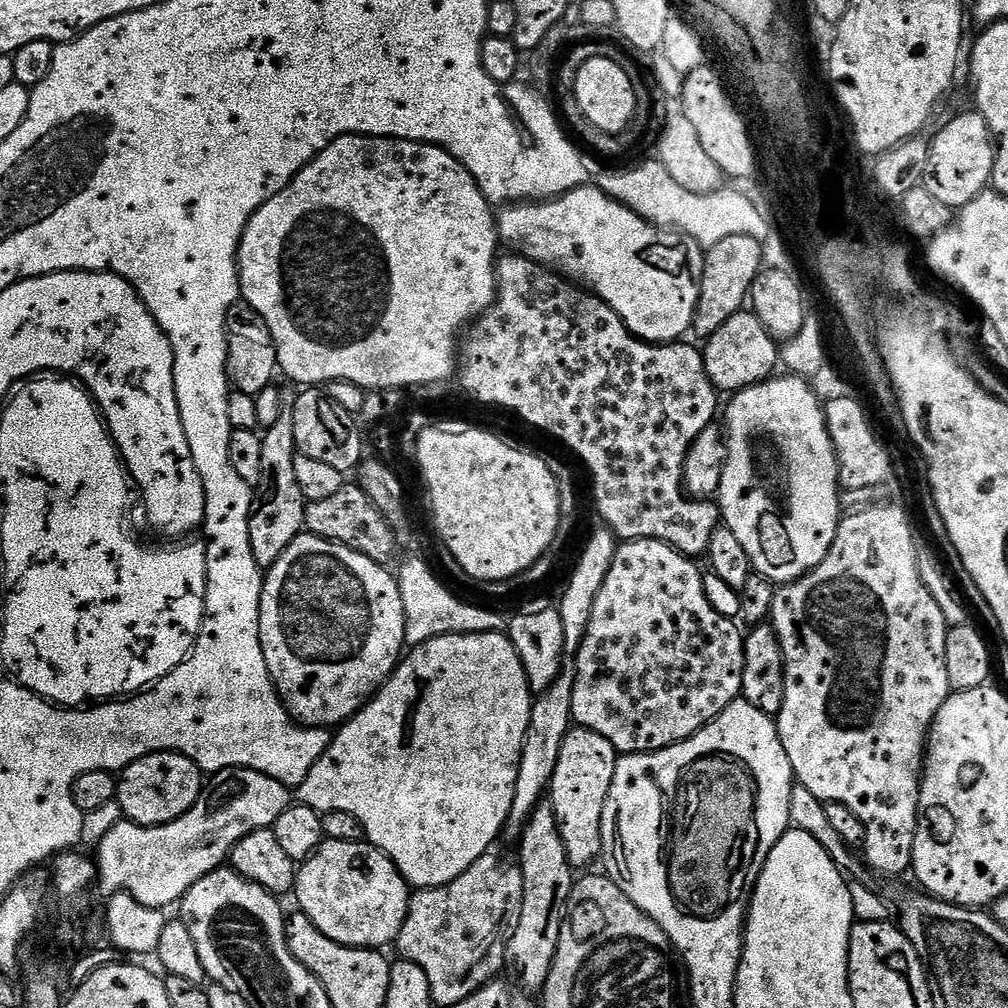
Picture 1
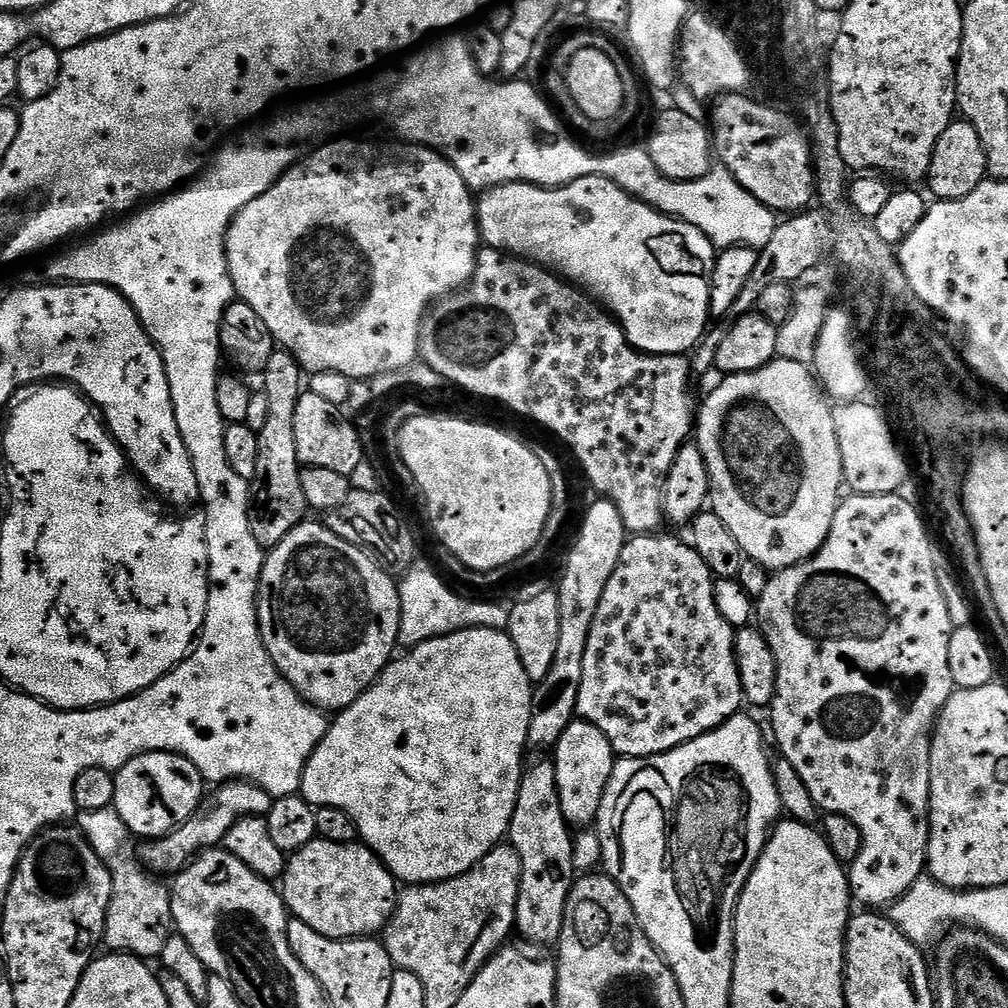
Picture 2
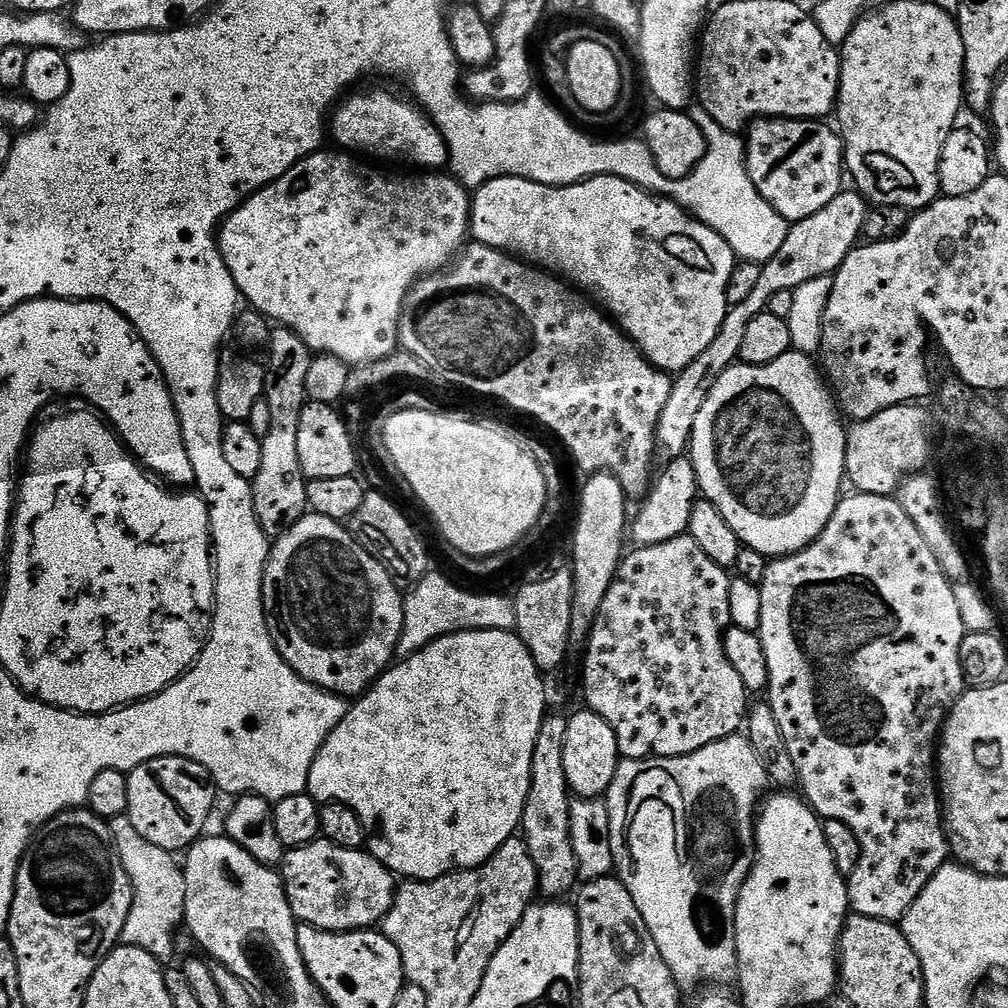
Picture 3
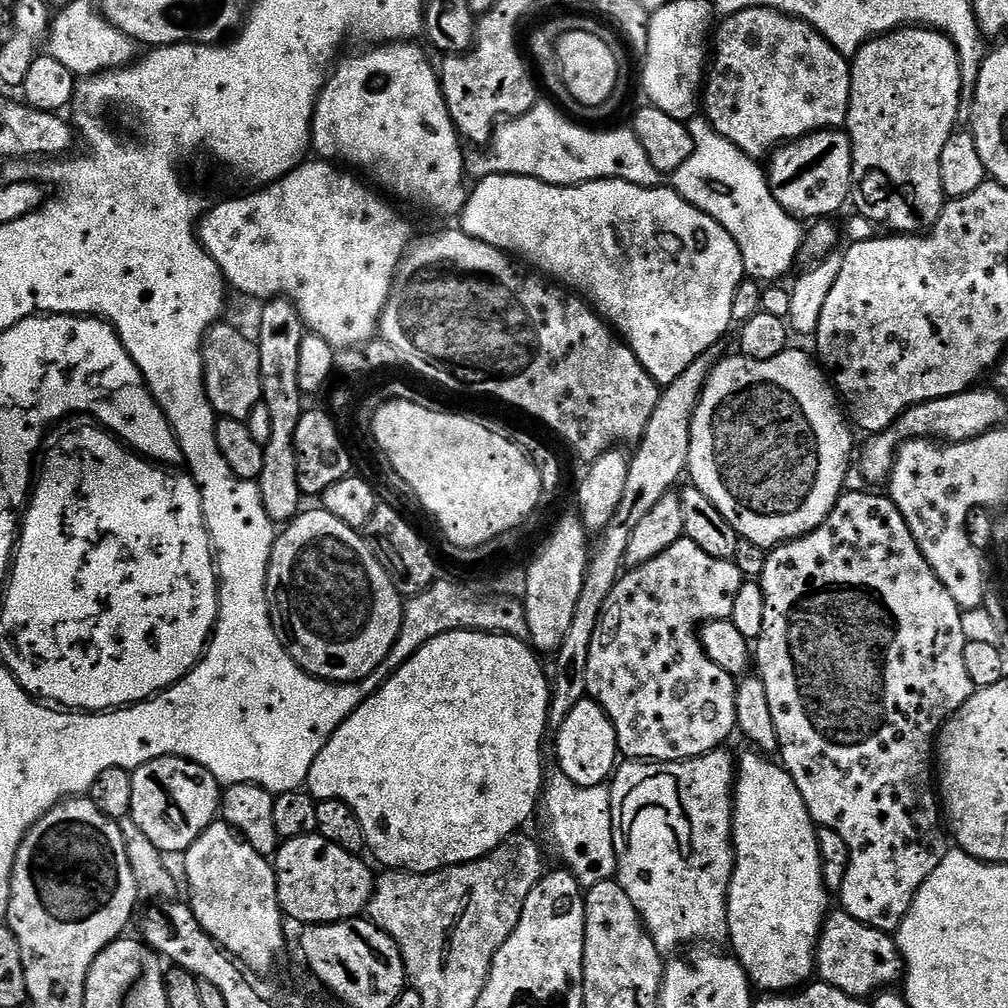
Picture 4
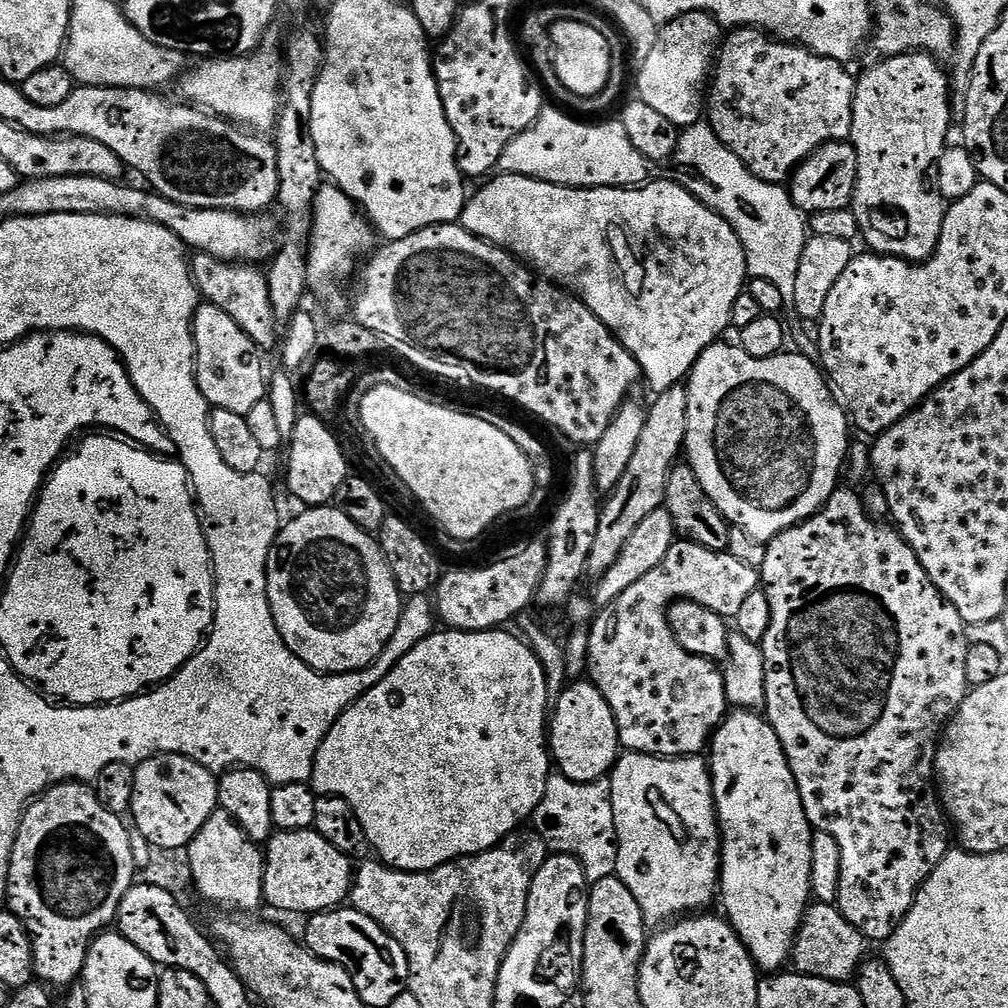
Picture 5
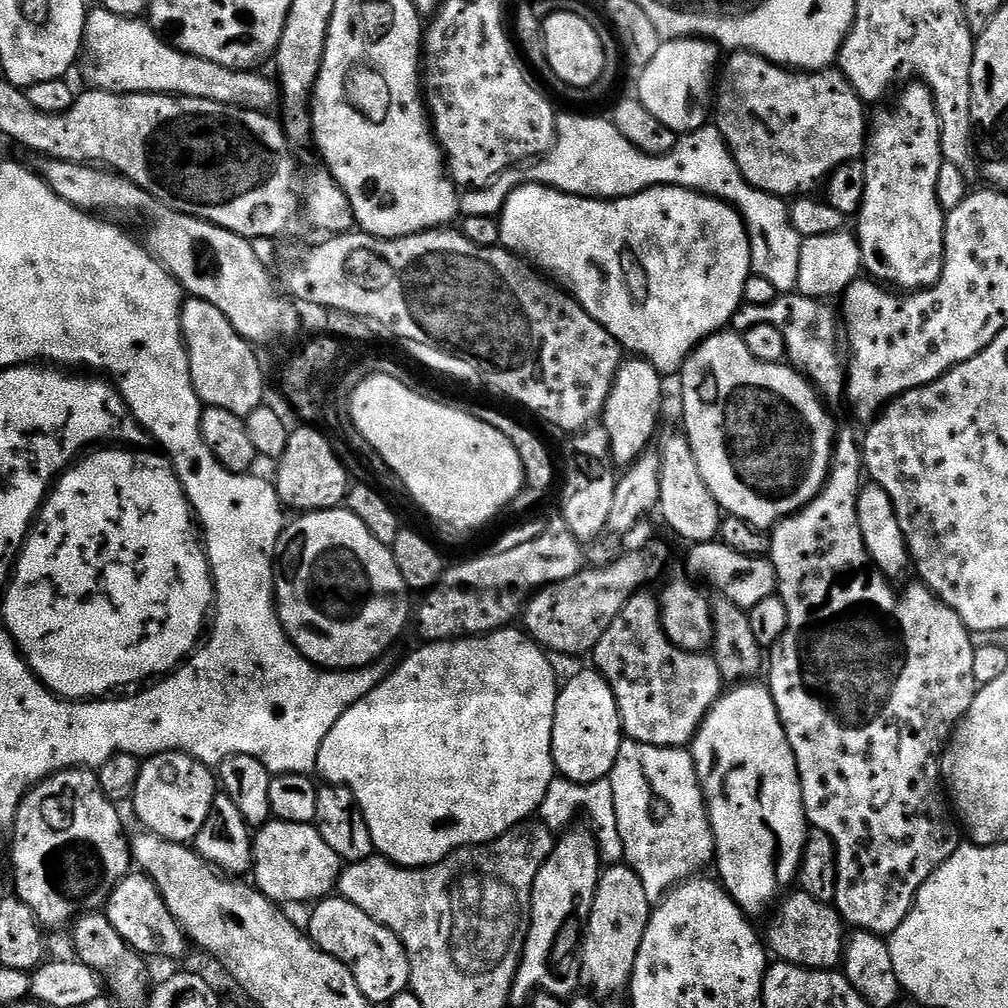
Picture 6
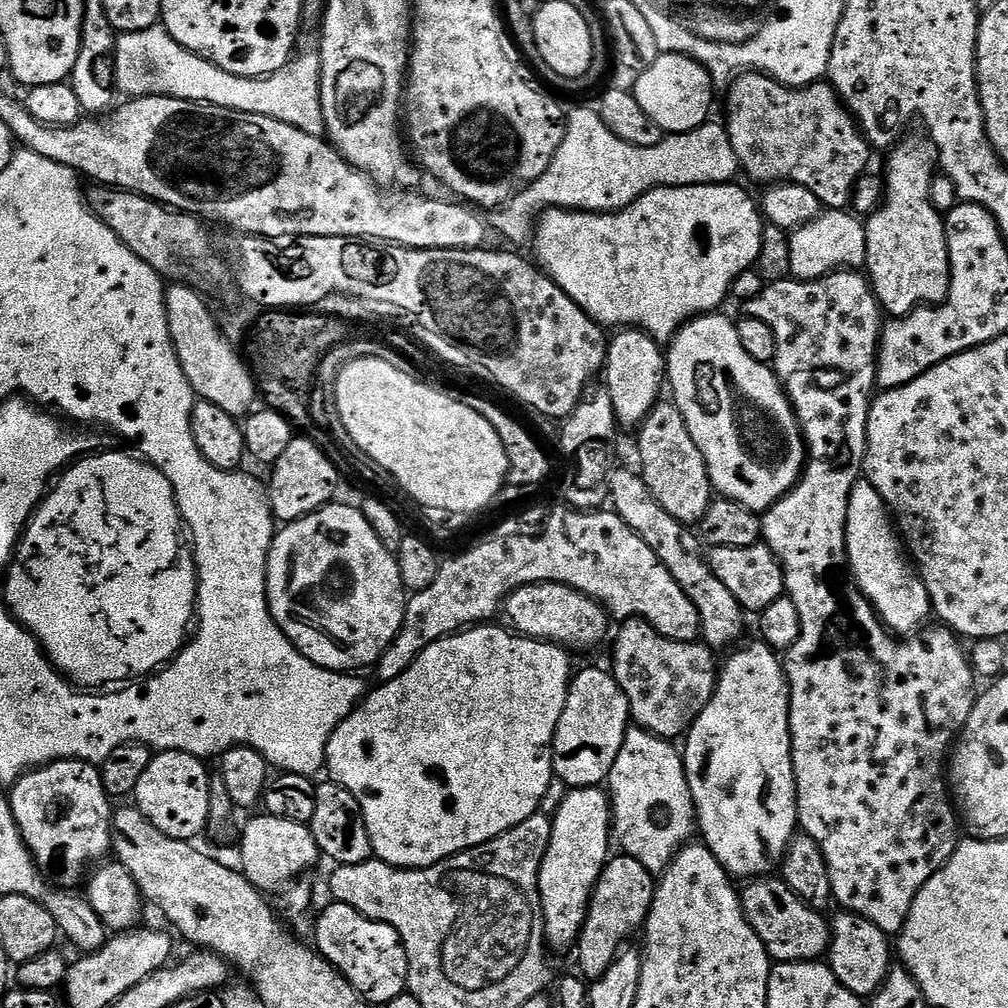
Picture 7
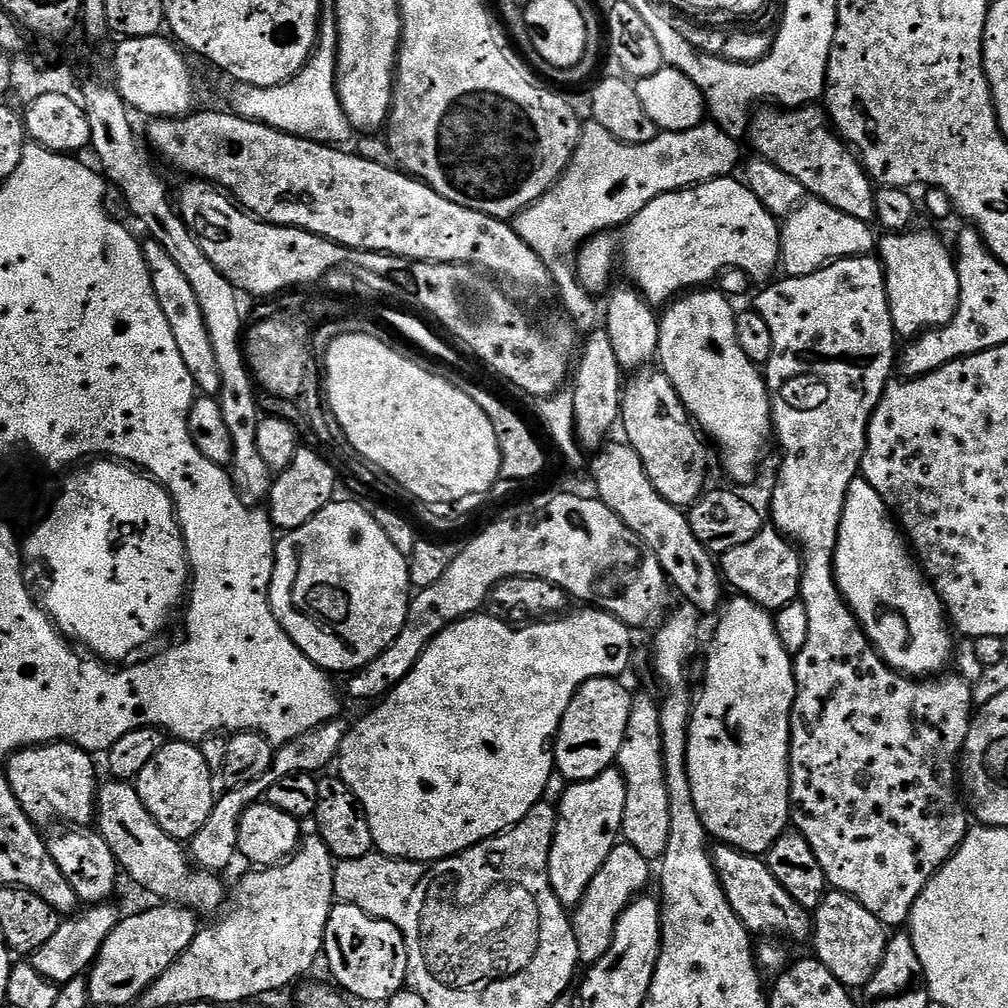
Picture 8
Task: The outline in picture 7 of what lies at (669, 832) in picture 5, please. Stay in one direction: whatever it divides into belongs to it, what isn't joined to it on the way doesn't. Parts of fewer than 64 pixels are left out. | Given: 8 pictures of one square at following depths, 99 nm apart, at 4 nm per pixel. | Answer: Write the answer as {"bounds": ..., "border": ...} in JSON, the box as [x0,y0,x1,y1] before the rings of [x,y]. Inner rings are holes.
{"bounds":[606,727,698,873],"border":[[[629,727],[622,750],[618,750],[618,758],[608,775],[606,788],[612,802],[614,836],[620,839],[624,847],[621,849],[638,858],[646,870],[663,873],[677,852],[693,839],[698,828],[696,807],[684,773],[684,757],[677,745],[650,735],[645,728]]]}

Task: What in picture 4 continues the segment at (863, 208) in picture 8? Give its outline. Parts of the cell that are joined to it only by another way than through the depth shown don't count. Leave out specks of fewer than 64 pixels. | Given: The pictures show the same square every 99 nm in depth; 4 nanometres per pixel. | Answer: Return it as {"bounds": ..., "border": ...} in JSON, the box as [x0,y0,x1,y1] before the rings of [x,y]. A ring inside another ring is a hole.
{"bounds":[702,8,852,162],"border":[[[747,8],[725,15],[721,20],[724,21],[721,24],[719,21],[714,32],[710,63],[702,85],[702,112],[722,138],[734,142],[738,150],[760,162],[788,141],[824,129],[839,129],[847,121],[852,89],[850,60],[841,56],[818,29],[772,8]]]}

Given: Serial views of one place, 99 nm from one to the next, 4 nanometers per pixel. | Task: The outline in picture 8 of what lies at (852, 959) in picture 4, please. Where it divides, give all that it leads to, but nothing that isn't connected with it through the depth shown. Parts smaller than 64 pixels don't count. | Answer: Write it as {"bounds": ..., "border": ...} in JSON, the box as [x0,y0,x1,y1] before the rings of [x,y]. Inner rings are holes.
{"bounds":[711,843,814,941],"border":[[[717,843],[711,849],[714,870],[720,875],[720,885],[740,921],[747,926],[749,933],[773,932],[773,937],[788,940],[807,941],[814,931],[814,920],[809,909],[798,906],[778,878],[770,874],[767,863],[761,857],[750,856],[731,848],[729,844]]]}

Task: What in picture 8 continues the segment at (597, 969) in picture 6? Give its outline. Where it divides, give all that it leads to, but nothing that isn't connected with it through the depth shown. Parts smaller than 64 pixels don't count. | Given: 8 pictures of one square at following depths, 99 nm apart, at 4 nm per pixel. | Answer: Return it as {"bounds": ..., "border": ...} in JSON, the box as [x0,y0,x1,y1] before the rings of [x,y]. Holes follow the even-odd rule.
{"bounds":[570,842,654,966],"border":[[[617,842],[610,850],[610,858],[594,874],[594,882],[586,890],[586,894],[581,898],[571,913],[570,919],[574,938],[578,942],[578,954],[580,963],[584,966],[596,964],[610,950],[610,942],[614,942],[614,930],[618,918],[629,908],[633,900],[637,899],[645,891],[648,879],[654,876],[653,865],[645,856],[638,854],[634,846],[626,842]]]}

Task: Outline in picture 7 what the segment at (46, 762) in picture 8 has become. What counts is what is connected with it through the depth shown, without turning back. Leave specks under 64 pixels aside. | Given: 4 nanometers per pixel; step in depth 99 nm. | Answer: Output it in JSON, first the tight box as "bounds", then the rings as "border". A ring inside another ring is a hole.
{"bounds":[10,760,114,889],"border":[[[56,760],[53,764],[42,764],[39,768],[25,772],[15,784],[11,785],[10,803],[24,845],[36,859],[41,872],[59,887],[75,889],[77,887],[75,884],[80,879],[81,883],[89,875],[93,865],[103,861],[107,857],[104,855],[112,852],[114,804],[102,786],[100,769],[97,765],[87,764],[84,760]]]}

